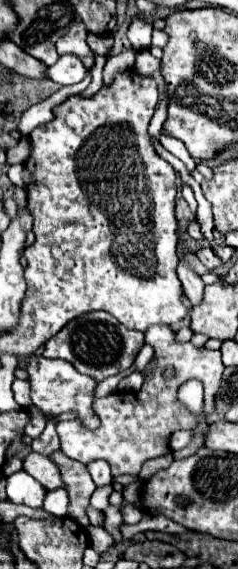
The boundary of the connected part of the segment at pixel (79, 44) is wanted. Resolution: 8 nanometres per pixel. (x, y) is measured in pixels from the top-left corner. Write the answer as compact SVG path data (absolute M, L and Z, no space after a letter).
M73 24L73 26L69 28L69 32L57 40L57 52L59 52L59 54L73 54L73 56L81 58L81 62L83 62L85 68L91 68L95 56L93 56L93 52L89 50L85 38L87 38L85 26Z

